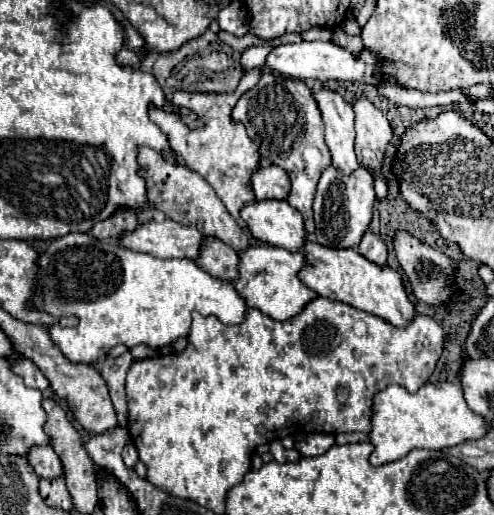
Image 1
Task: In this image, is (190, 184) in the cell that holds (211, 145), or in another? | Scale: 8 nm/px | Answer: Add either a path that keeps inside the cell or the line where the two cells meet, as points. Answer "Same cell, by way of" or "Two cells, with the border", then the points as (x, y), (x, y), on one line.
Two cells, with the border (179, 160), (183, 161), (193, 172), (196, 172), (196, 175), (201, 176), (203, 180), (209, 183), (209, 186), (215, 190), (224, 206)

